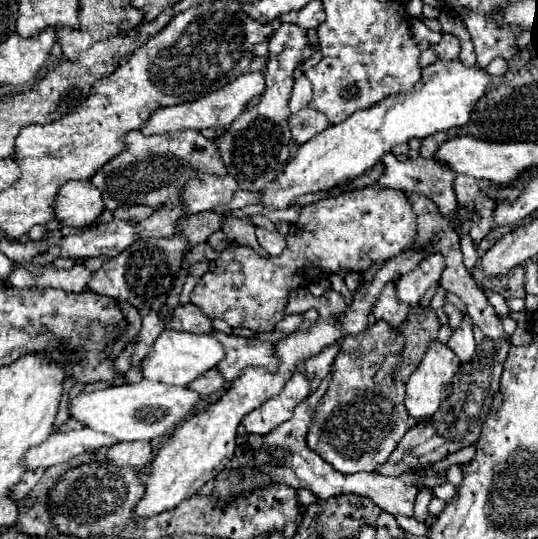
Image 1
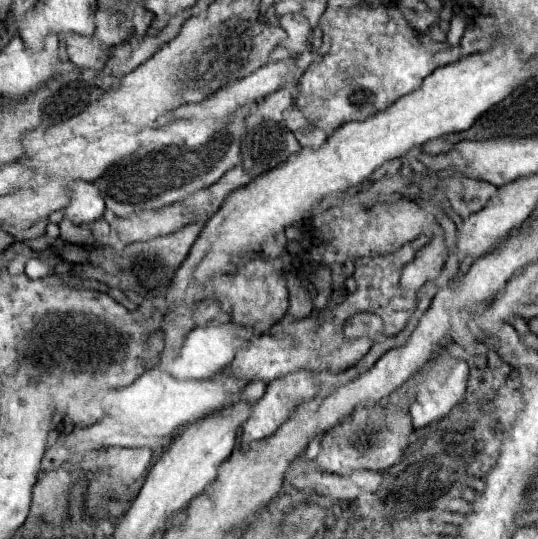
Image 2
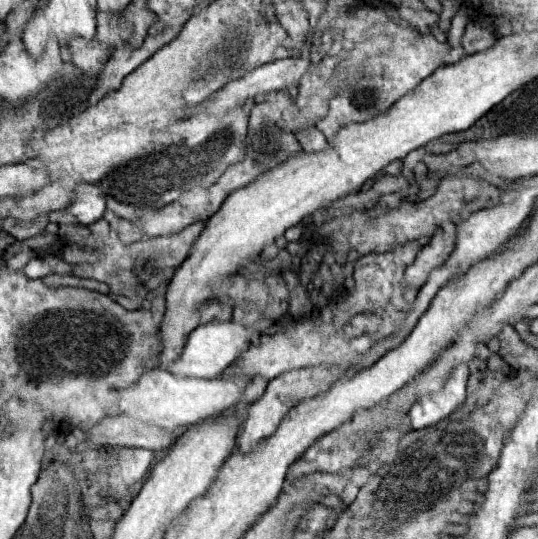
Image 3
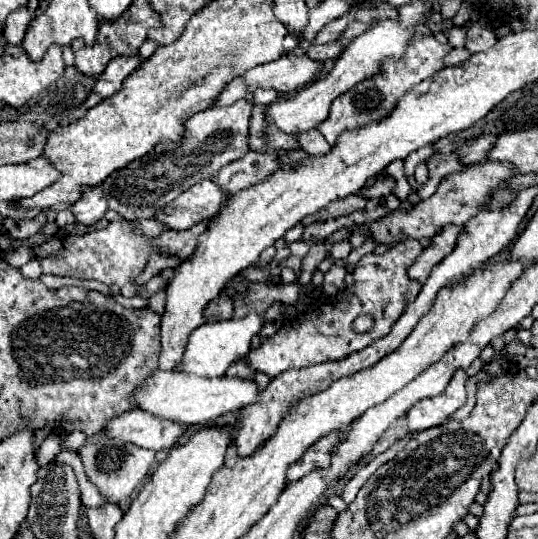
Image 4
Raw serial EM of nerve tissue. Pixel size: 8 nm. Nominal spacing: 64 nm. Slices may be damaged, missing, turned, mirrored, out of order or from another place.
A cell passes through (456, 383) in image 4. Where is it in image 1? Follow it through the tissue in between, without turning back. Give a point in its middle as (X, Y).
(438, 367)

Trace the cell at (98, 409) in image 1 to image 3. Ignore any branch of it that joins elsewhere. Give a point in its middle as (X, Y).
(163, 401)

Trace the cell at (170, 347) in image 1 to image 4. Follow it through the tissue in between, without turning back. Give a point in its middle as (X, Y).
(214, 346)

